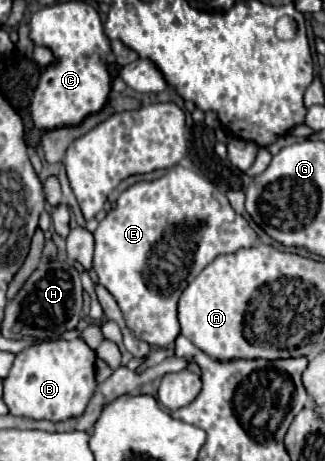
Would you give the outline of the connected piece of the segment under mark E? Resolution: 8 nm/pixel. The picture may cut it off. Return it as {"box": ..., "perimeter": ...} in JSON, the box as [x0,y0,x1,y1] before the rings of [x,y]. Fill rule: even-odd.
{"box":[93,165,259,349],"perimeter":[[[181,165],[169,169],[161,179],[135,183],[123,191],[115,209],[107,213],[93,235],[93,265],[99,275],[99,283],[117,301],[129,331],[137,339],[159,349],[173,345],[181,333],[177,321],[177,301],[183,289],[189,285],[189,279],[195,279],[217,255],[235,253],[241,247],[251,247],[259,239],[247,219],[233,211],[227,197],[211,181]]]}

